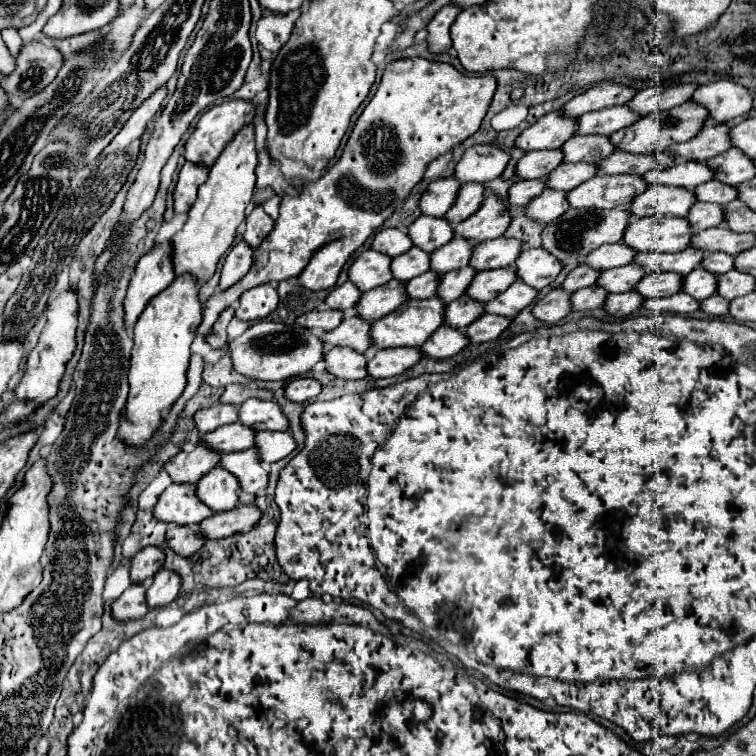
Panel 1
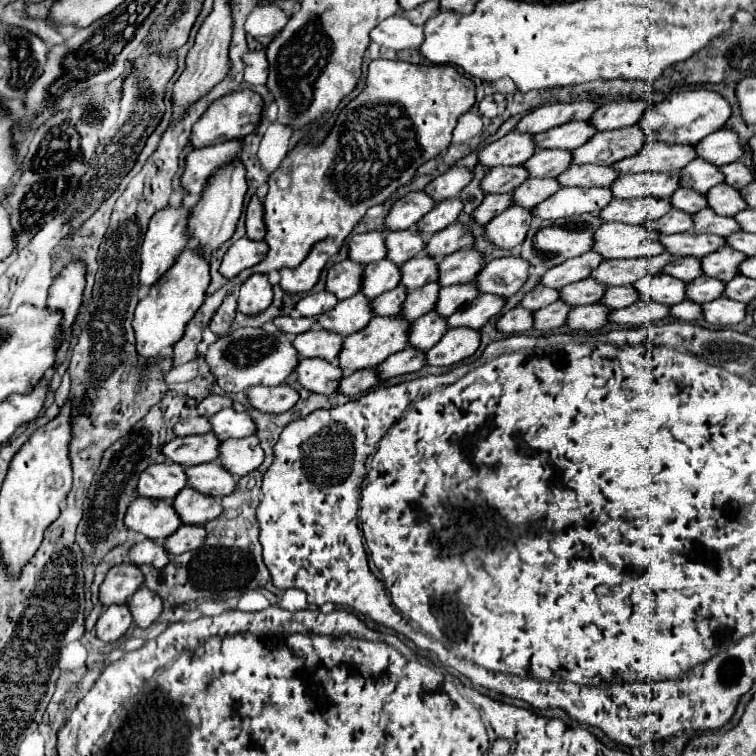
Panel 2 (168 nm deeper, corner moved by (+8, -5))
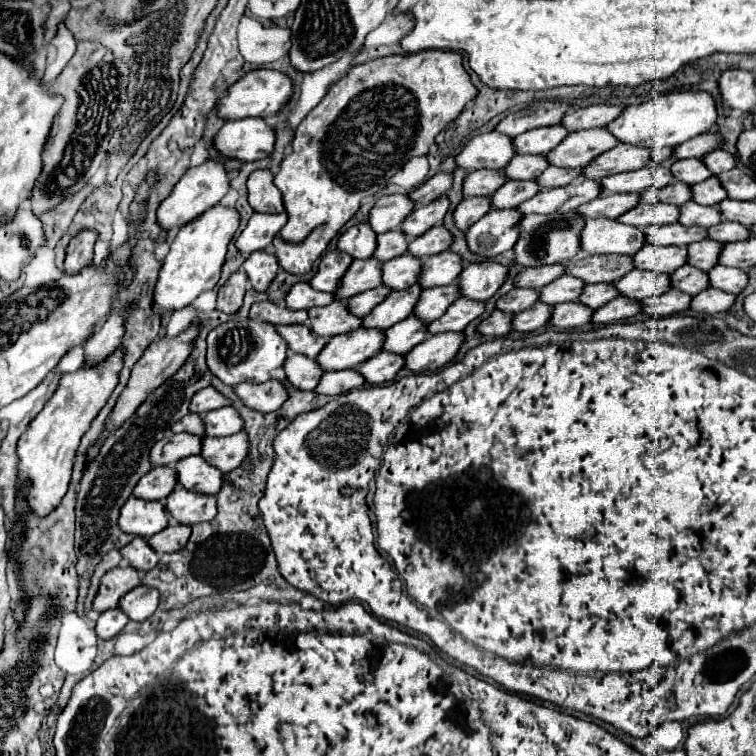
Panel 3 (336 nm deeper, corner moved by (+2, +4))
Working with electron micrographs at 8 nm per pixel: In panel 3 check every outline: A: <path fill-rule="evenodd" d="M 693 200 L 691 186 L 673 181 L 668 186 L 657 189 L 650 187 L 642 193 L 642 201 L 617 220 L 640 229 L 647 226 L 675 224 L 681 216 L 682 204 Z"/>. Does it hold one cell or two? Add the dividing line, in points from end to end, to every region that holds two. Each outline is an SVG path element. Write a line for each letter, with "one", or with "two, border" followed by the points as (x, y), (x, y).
A: two, border (641, 203), (667, 202), (676, 204), (679, 207)

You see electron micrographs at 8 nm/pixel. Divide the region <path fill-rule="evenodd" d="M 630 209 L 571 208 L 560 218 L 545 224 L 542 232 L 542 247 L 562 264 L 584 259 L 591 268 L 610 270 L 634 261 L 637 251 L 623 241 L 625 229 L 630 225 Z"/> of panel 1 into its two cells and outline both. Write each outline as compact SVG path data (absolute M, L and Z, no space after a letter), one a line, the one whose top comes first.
M571 208L560 218L545 224L542 232L542 247L554 255L562 264L582 260L596 248L604 244L623 241L625 229L630 225L632 213L630 209L613 208Z
M621 241L604 244L583 259L589 267L603 271L632 263L636 254L637 251L633 251L632 247L628 247L624 241Z

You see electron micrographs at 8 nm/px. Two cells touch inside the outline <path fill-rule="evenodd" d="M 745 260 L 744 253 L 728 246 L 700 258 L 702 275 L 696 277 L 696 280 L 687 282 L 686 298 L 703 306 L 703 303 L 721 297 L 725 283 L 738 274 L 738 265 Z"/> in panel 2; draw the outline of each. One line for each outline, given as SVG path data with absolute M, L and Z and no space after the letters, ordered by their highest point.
M725 246L717 249L714 253L708 253L704 258L700 258L700 266L705 277L714 277L725 284L738 274L738 265L745 260L744 253Z
M703 274L696 277L696 280L687 282L686 298L693 303L703 306L718 297L721 297L724 291L724 282L714 279L714 277L705 277Z

